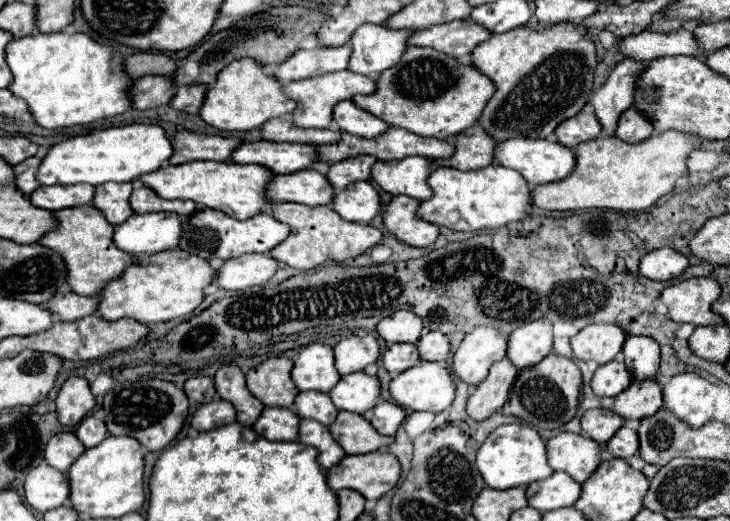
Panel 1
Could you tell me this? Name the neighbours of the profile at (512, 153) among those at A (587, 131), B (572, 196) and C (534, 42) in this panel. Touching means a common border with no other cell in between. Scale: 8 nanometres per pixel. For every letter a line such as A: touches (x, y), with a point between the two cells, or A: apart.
A: touches (561, 144)
B: touches (570, 172)
C: touches (524, 136)

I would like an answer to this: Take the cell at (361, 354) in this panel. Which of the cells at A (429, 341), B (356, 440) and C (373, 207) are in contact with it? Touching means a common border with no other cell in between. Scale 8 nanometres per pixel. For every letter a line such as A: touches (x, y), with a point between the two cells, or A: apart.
A: apart
B: apart
C: apart

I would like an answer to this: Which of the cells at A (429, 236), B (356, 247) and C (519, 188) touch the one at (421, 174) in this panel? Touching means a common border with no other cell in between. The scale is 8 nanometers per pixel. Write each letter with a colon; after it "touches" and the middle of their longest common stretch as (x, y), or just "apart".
A: touches (408, 196)
B: apart
C: touches (428, 186)

